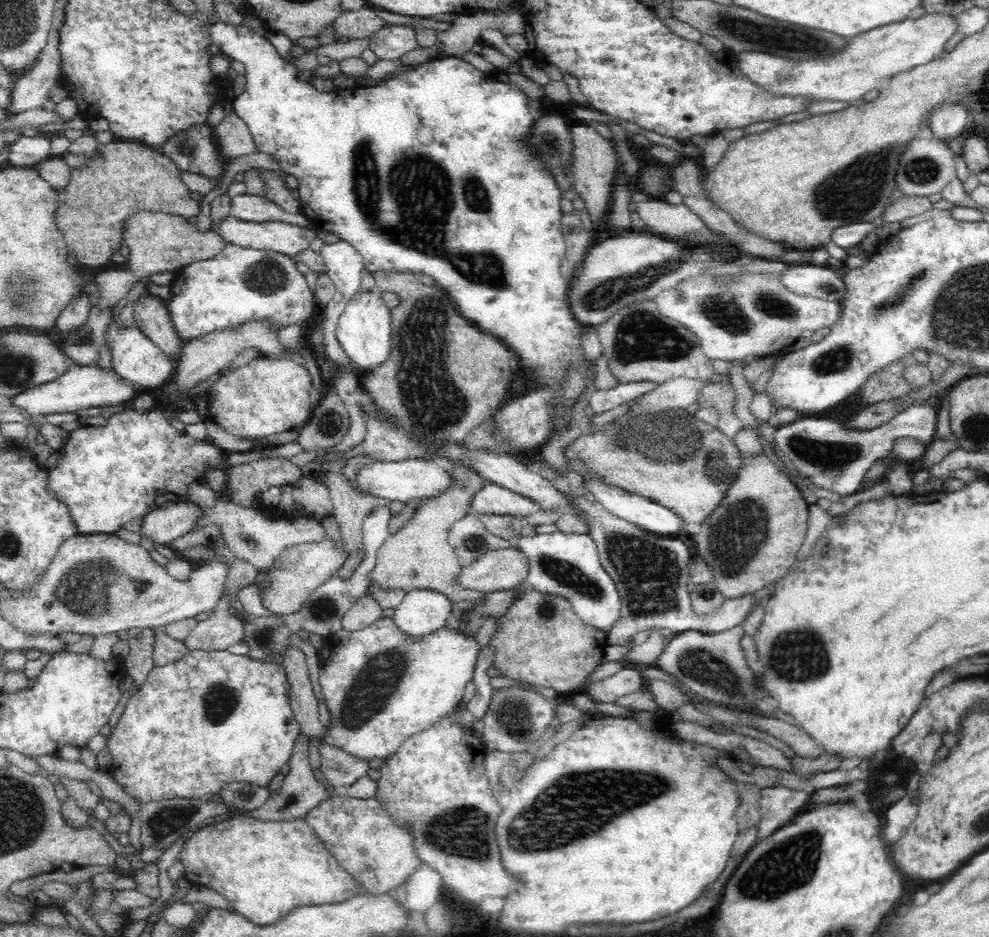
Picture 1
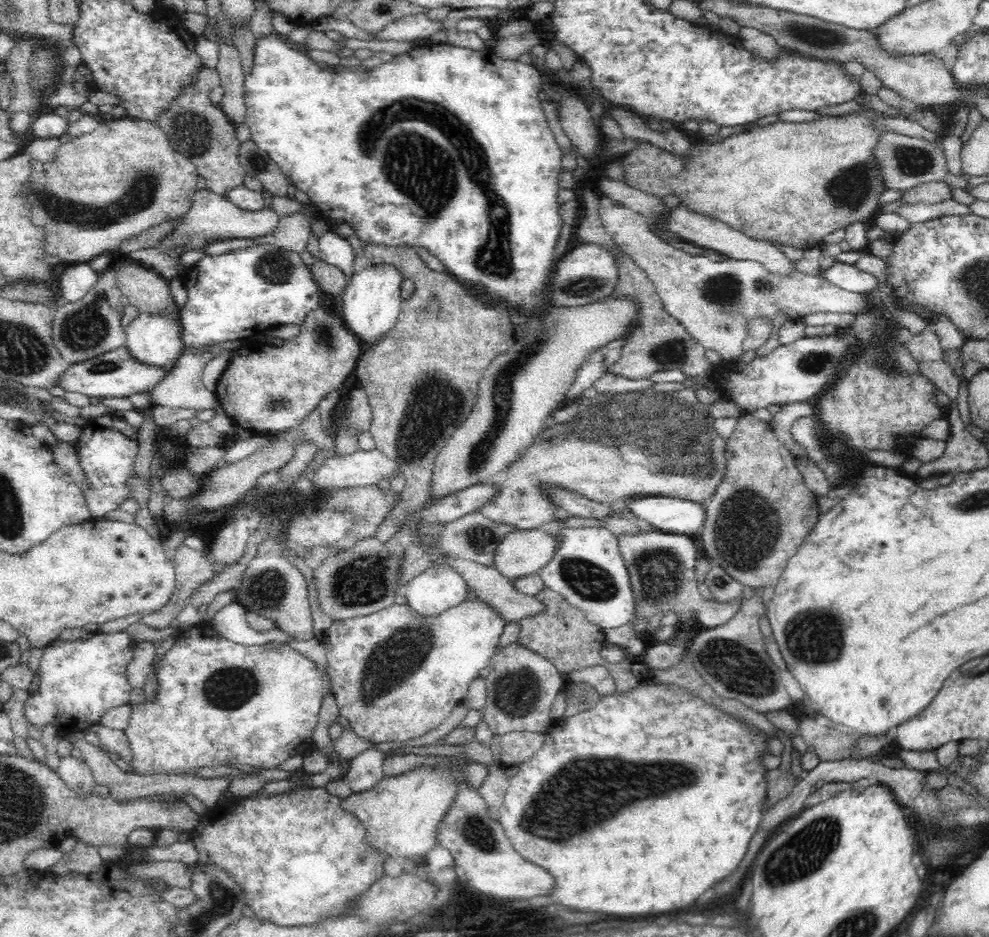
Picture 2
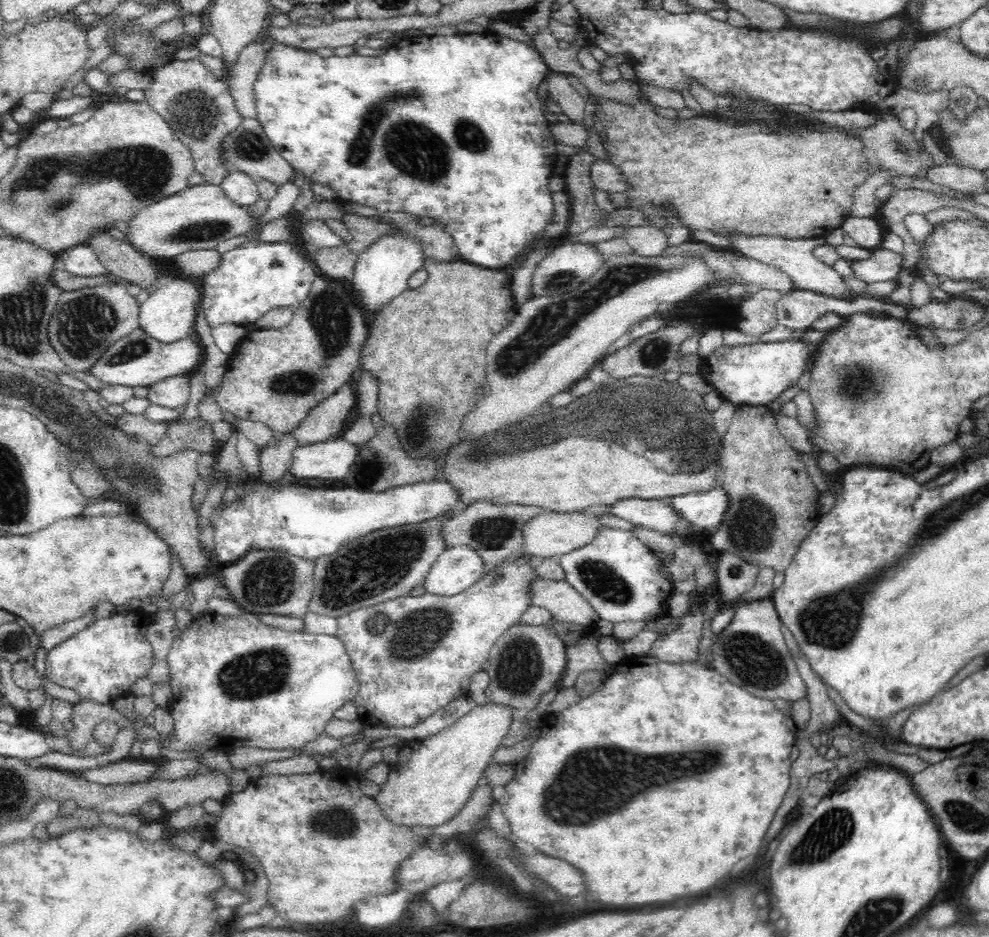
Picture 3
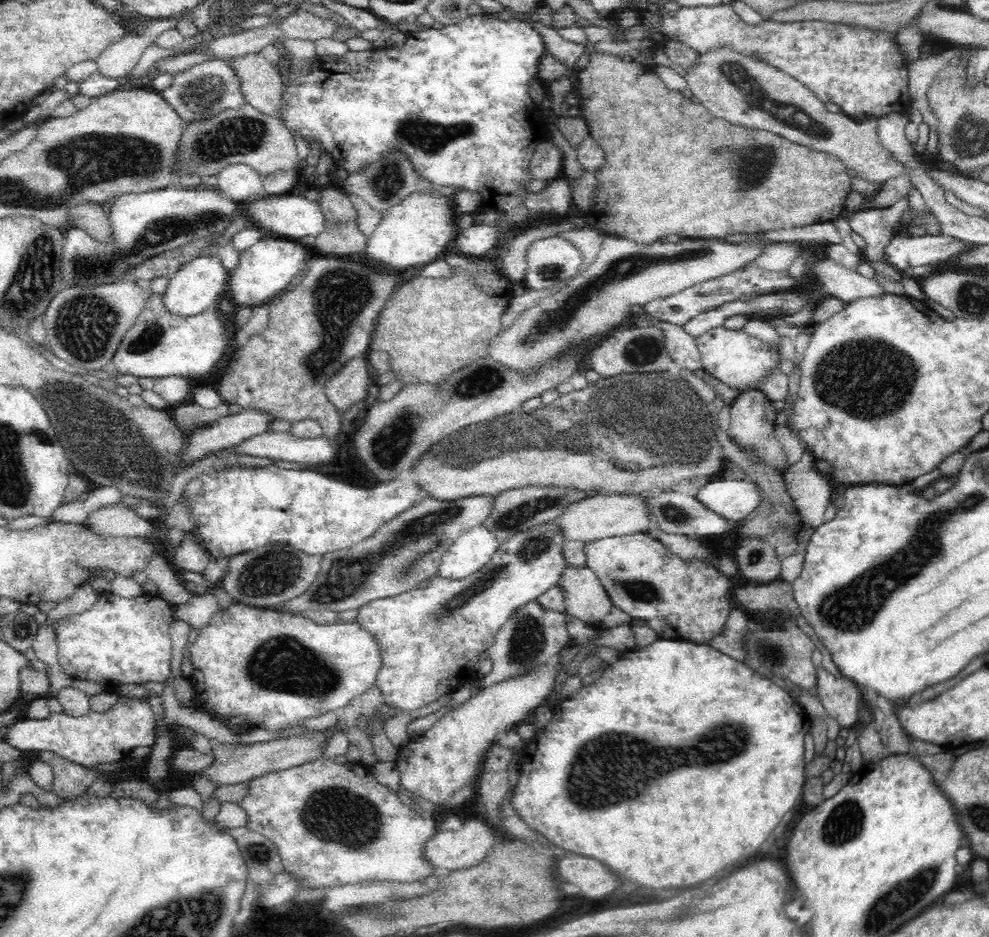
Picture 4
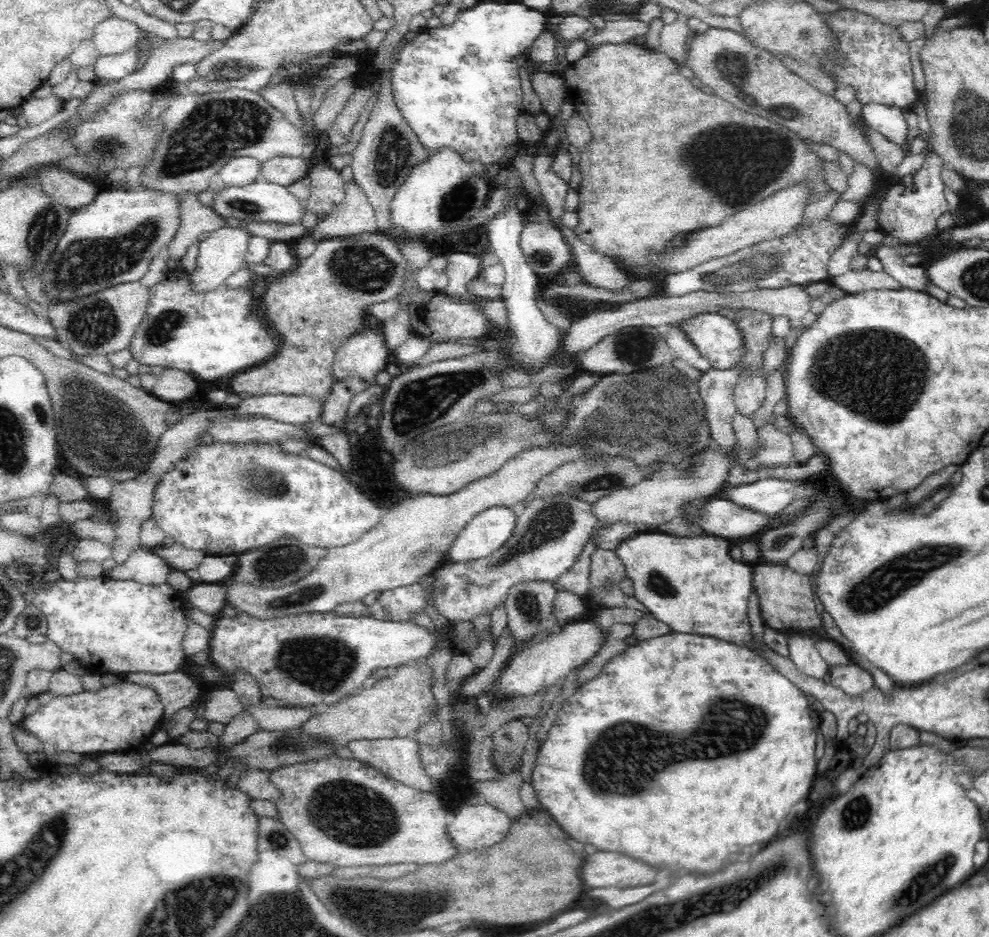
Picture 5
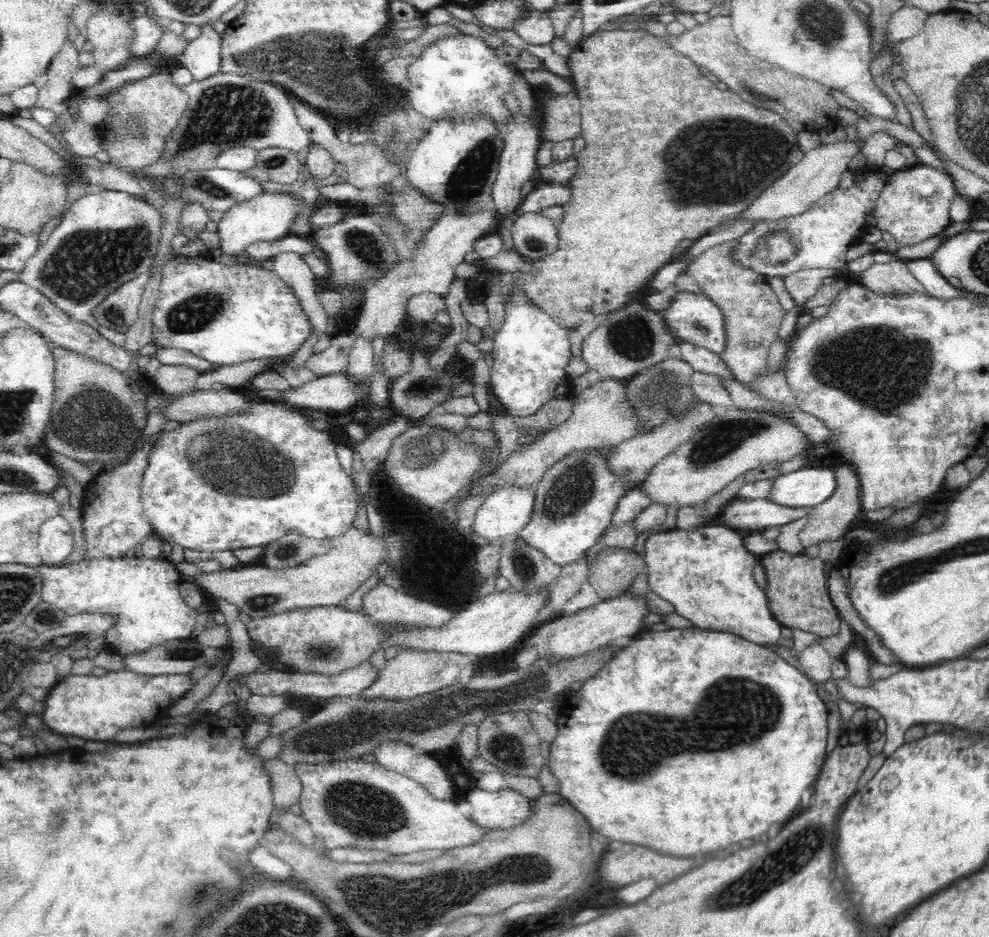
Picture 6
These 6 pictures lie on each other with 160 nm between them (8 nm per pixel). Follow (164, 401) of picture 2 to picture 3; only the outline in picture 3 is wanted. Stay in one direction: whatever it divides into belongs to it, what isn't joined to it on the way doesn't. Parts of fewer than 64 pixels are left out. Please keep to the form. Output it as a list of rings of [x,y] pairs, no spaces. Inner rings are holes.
[[[172,376],[148,386],[147,399],[152,404],[182,410],[190,396],[189,376]]]

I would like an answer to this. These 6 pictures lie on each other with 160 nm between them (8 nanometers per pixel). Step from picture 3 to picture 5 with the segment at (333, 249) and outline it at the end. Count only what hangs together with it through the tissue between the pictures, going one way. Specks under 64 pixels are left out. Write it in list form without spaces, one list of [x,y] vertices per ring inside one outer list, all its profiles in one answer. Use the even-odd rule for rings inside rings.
[[[354,178],[343,187],[345,195],[342,202],[329,215],[320,217],[313,228],[311,235],[315,240],[364,231],[380,231],[375,221],[374,207],[362,191],[364,187]]]

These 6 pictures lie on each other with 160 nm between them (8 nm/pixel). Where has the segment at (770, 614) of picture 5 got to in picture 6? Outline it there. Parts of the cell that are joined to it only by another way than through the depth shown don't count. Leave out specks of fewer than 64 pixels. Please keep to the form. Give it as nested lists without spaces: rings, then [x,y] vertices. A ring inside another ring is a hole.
[[[775,550],[759,557],[760,563],[766,574],[766,593],[768,606],[774,618],[782,626],[791,629],[800,629],[806,632],[818,634],[818,636],[836,636],[840,632],[840,613],[834,608],[832,598],[828,591],[828,577],[824,573],[826,562],[816,558],[810,558],[803,553],[790,554],[784,550]]]

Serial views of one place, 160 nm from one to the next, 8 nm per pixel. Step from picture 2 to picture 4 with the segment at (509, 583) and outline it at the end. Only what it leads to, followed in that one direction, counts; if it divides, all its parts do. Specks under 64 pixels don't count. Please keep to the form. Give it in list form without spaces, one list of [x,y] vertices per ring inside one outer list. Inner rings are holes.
[[[570,565],[558,583],[567,592],[566,613],[580,617],[588,626],[598,627],[602,618],[614,608],[608,590],[592,567]]]

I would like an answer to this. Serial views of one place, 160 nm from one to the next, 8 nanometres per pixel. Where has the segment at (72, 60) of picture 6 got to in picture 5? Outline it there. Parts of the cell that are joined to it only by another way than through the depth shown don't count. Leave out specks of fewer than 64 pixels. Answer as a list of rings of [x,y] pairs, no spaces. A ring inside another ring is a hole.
[[[52,92],[47,94],[47,97],[28,97],[24,102],[22,102],[23,106],[23,116],[27,123],[26,127],[38,126],[44,123],[48,118],[54,117],[58,112],[62,111],[64,106],[68,104],[64,104],[64,99],[58,95],[58,93]]]

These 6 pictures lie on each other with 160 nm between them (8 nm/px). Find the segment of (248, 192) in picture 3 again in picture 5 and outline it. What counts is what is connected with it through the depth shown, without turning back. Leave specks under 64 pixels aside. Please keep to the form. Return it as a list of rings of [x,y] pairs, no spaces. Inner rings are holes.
[[[251,156],[232,157],[217,172],[226,185],[247,185],[260,179],[261,162]]]

